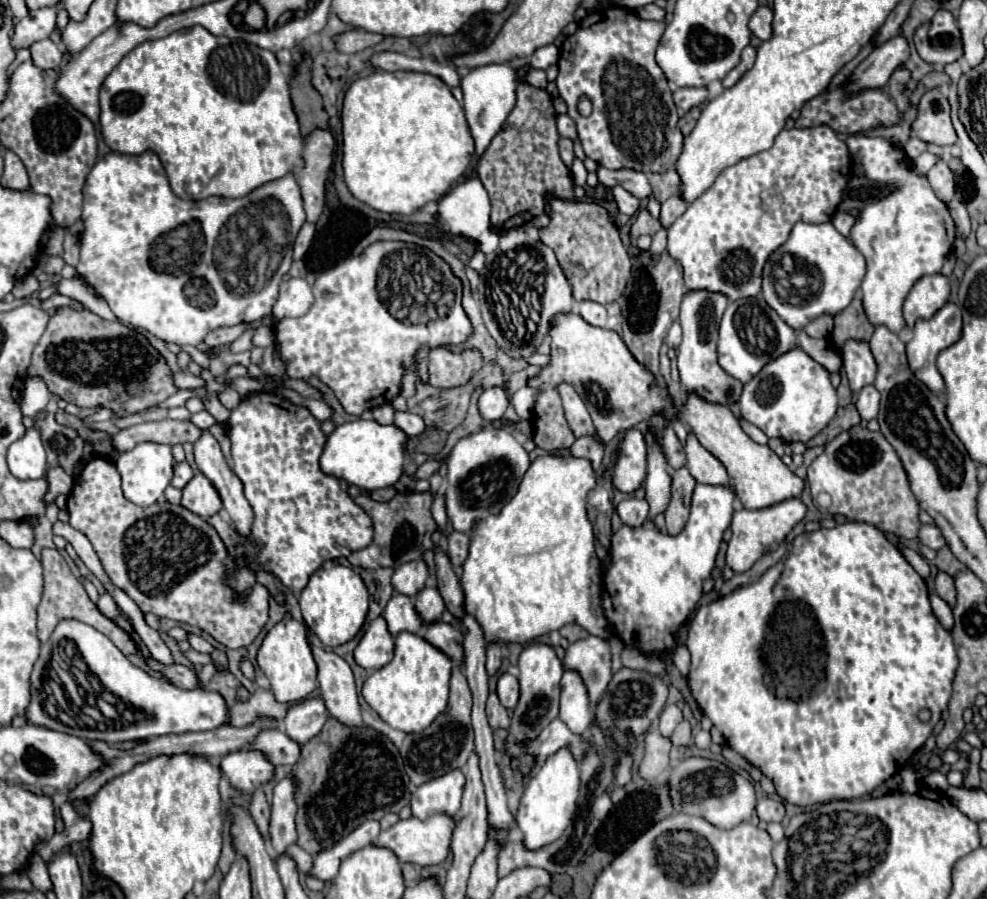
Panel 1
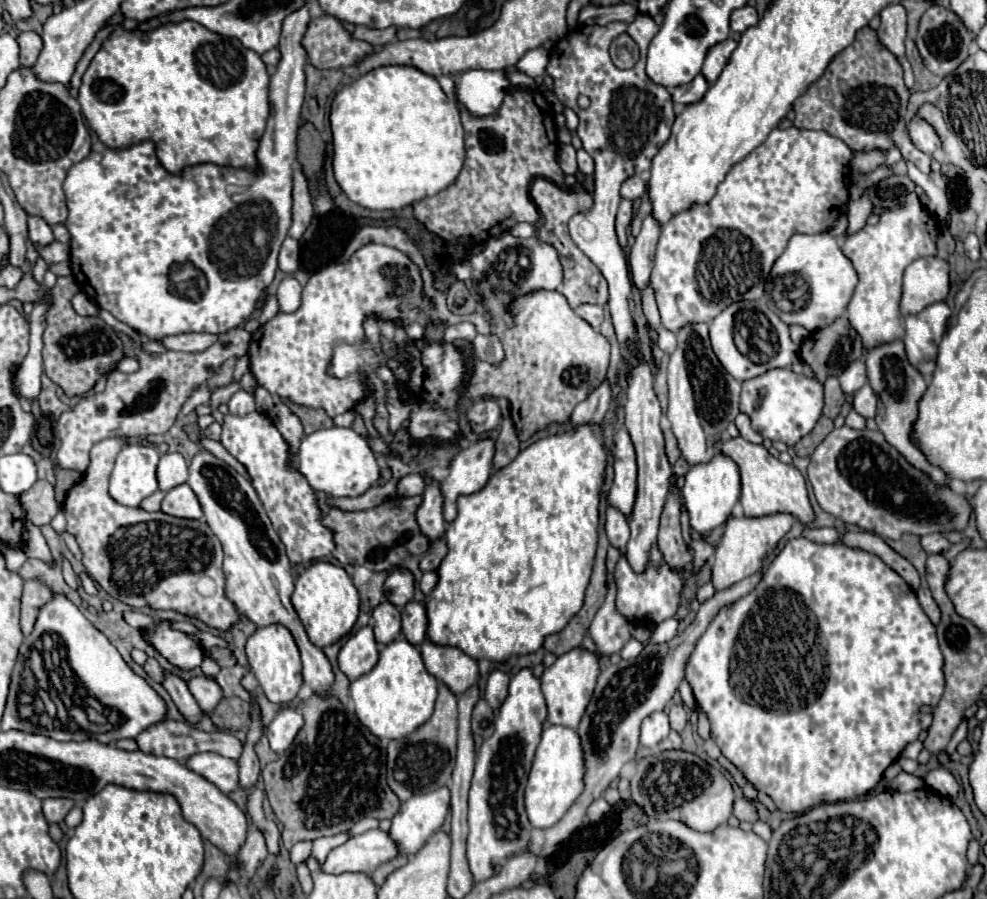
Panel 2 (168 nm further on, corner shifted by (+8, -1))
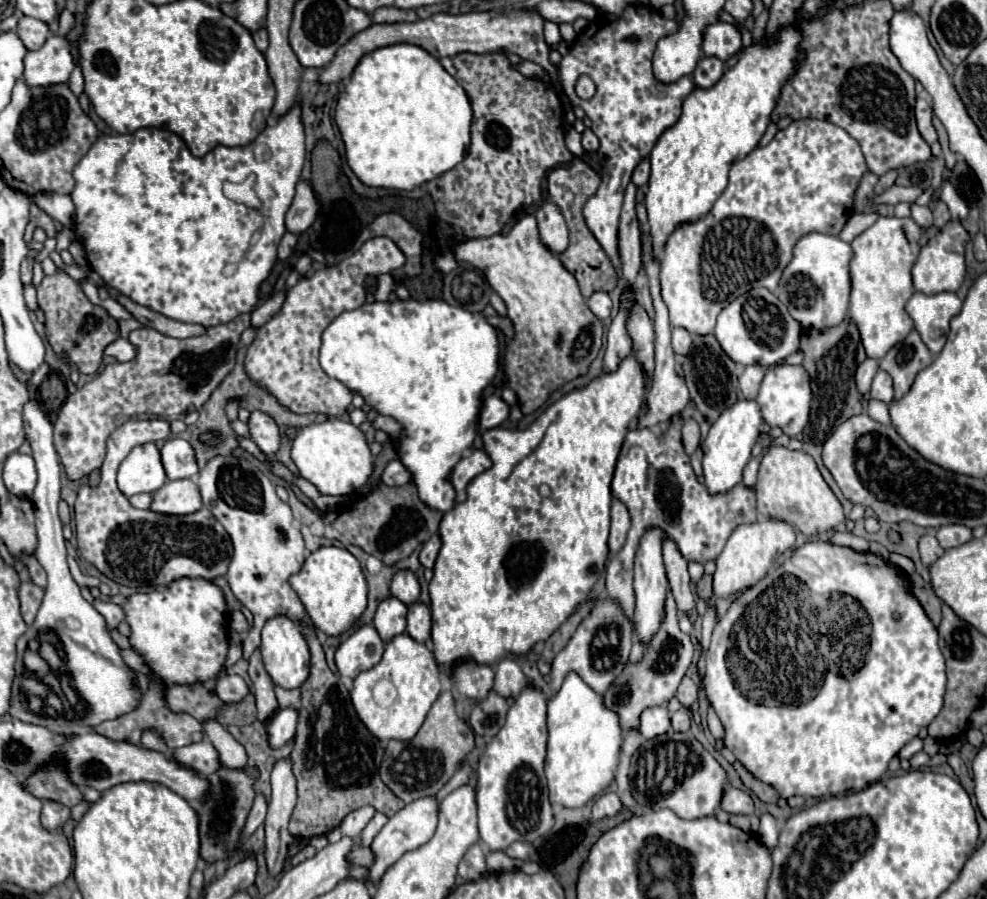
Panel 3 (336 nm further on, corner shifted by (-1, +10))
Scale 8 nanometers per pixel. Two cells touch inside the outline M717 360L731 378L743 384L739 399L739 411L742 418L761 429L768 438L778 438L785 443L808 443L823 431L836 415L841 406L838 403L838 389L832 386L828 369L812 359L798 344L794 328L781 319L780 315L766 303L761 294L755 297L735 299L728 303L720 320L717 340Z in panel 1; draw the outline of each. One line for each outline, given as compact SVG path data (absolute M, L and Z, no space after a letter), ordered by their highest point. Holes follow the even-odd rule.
M761 294L755 297L735 299L728 303L720 320L717 340L717 360L731 378L746 384L772 359L788 352L798 344L794 328L766 303Z
M796 344L788 352L766 363L757 375L751 377L748 383L743 384L743 391L739 399L739 411L742 418L756 425L768 438L777 437L786 444L799 441L808 443L828 426L835 417L837 408L841 406L841 402L838 403L838 397L836 397L839 390L834 389L830 383L830 374L821 363L805 353L802 346Z

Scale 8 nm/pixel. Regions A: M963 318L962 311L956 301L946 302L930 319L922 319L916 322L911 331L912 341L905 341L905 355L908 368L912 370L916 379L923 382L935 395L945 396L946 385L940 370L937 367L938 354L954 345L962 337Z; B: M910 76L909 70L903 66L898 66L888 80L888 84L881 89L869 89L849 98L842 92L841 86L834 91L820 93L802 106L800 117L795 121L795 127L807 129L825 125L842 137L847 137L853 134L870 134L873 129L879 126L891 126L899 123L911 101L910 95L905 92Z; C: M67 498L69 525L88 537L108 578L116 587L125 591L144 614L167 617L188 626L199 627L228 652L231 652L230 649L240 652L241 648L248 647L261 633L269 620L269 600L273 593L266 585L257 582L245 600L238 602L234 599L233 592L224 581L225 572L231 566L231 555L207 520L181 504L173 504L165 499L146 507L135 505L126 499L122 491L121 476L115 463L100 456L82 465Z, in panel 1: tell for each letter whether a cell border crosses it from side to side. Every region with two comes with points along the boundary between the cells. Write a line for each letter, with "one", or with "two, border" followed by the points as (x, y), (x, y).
A: one
B: one
C: one

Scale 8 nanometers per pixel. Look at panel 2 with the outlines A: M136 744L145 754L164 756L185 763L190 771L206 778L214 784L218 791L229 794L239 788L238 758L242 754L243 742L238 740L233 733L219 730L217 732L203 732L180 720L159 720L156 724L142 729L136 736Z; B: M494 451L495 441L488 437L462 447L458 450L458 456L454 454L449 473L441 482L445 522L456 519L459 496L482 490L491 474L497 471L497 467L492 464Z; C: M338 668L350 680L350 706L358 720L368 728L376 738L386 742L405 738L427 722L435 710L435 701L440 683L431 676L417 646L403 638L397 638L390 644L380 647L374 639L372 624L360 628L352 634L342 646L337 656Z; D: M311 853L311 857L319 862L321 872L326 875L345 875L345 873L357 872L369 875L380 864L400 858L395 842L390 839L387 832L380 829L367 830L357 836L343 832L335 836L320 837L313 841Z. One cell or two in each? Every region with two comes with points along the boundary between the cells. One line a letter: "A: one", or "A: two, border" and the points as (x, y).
A: two, border (237, 760), (219, 755), (215, 751), (201, 751), (190, 755), (185, 762)
B: one
C: two, border (380, 647), (378, 649), (377, 662), (351, 683)
D: two, border (351, 837), (333, 847), (325, 855), (321, 863)

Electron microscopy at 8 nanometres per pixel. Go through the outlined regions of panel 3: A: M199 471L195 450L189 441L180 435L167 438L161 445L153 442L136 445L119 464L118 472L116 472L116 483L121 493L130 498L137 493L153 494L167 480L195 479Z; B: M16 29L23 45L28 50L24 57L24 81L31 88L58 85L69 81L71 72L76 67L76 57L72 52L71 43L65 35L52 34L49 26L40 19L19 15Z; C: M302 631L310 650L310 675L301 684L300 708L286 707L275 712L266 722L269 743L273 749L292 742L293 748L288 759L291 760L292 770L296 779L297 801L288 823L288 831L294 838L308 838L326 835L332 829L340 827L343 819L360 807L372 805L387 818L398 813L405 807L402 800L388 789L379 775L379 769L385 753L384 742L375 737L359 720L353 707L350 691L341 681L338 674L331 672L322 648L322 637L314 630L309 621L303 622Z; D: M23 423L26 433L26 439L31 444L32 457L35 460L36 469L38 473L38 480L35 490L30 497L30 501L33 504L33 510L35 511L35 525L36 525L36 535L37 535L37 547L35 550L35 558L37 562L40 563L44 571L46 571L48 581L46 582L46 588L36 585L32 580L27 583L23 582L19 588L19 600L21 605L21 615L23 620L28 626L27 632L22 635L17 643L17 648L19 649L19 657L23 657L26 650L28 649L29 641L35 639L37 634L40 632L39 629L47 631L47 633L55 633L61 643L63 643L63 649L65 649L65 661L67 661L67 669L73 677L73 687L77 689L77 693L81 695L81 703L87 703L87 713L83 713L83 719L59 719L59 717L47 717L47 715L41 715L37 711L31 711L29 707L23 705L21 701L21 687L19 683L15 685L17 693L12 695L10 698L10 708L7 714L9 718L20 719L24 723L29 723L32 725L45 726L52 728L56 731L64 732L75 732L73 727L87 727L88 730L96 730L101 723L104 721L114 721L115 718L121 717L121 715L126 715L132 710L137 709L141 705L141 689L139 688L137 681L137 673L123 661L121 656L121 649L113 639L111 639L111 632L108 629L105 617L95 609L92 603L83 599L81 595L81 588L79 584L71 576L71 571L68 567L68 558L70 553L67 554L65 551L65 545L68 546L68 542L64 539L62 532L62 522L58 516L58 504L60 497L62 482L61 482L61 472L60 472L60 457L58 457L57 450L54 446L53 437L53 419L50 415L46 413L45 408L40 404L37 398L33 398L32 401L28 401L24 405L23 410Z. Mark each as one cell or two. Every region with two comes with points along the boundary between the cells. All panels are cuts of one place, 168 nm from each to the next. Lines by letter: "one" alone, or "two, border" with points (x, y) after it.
A: two, border (160, 445), (160, 461), (167, 479)
B: two, border (51, 33), (39, 48), (28, 51)
C: two, border (298, 708), (298, 719), (293, 741)
D: two, border (46, 588), (34, 620), (29, 626)

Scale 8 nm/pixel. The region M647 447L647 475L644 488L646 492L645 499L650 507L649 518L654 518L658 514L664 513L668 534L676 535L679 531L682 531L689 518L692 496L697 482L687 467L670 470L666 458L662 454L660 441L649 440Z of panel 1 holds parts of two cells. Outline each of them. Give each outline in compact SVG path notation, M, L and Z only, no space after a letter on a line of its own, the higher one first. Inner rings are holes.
M649 440L647 447L645 499L650 507L649 518L654 518L666 511L671 497L671 474L666 458L662 454L660 441Z
M687 467L678 470L670 470L671 497L663 512L666 517L666 529L668 534L676 535L682 531L689 518L692 496L697 482L692 477Z

